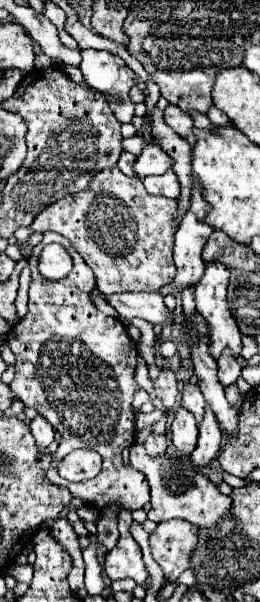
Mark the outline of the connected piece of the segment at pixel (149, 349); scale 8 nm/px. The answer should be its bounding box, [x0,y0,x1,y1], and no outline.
[130,318,161,380]

